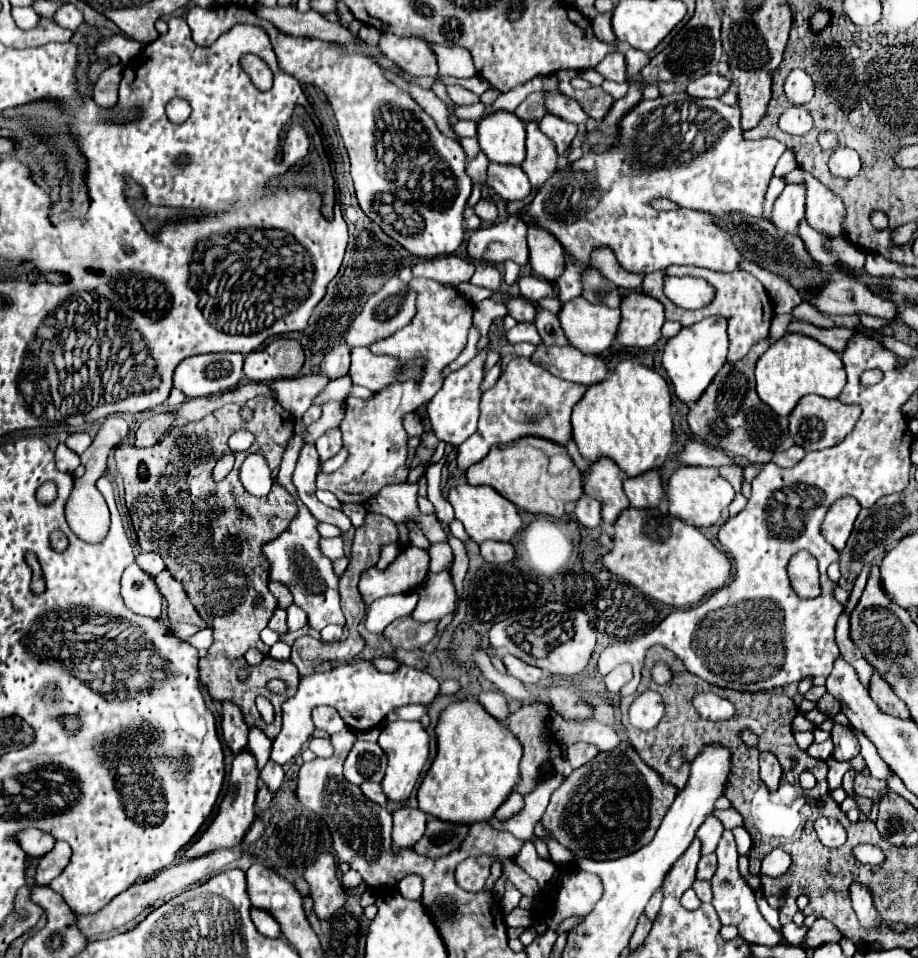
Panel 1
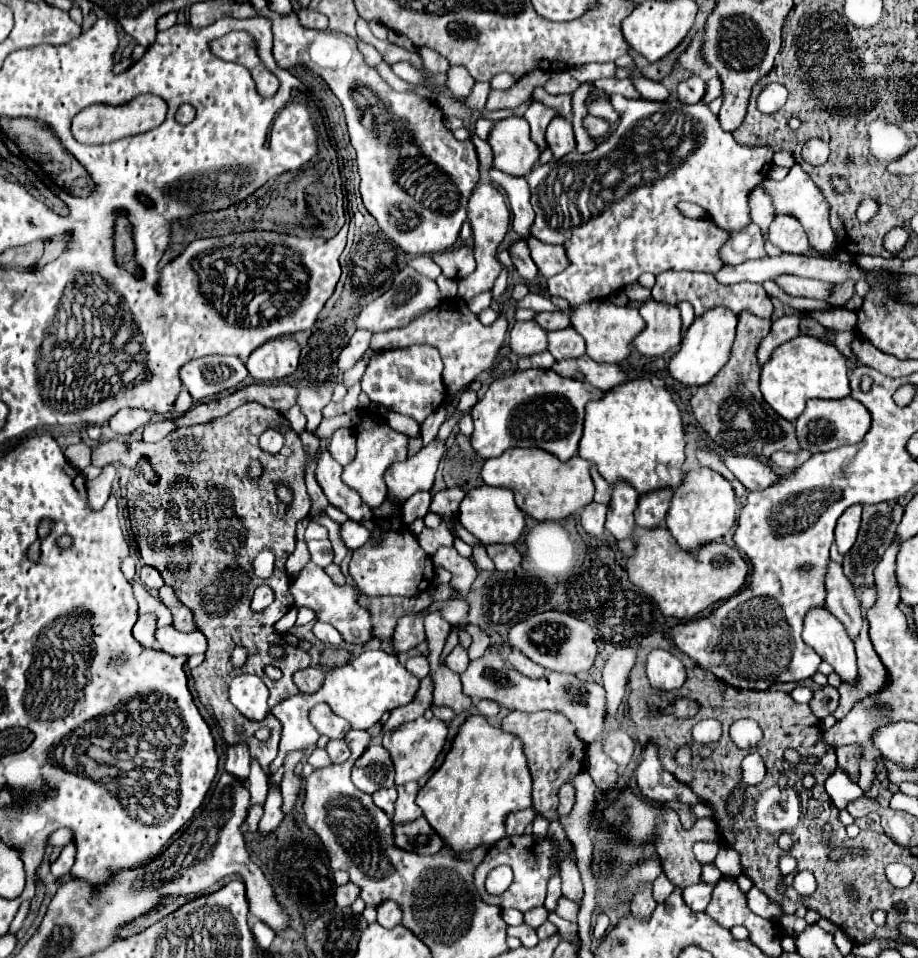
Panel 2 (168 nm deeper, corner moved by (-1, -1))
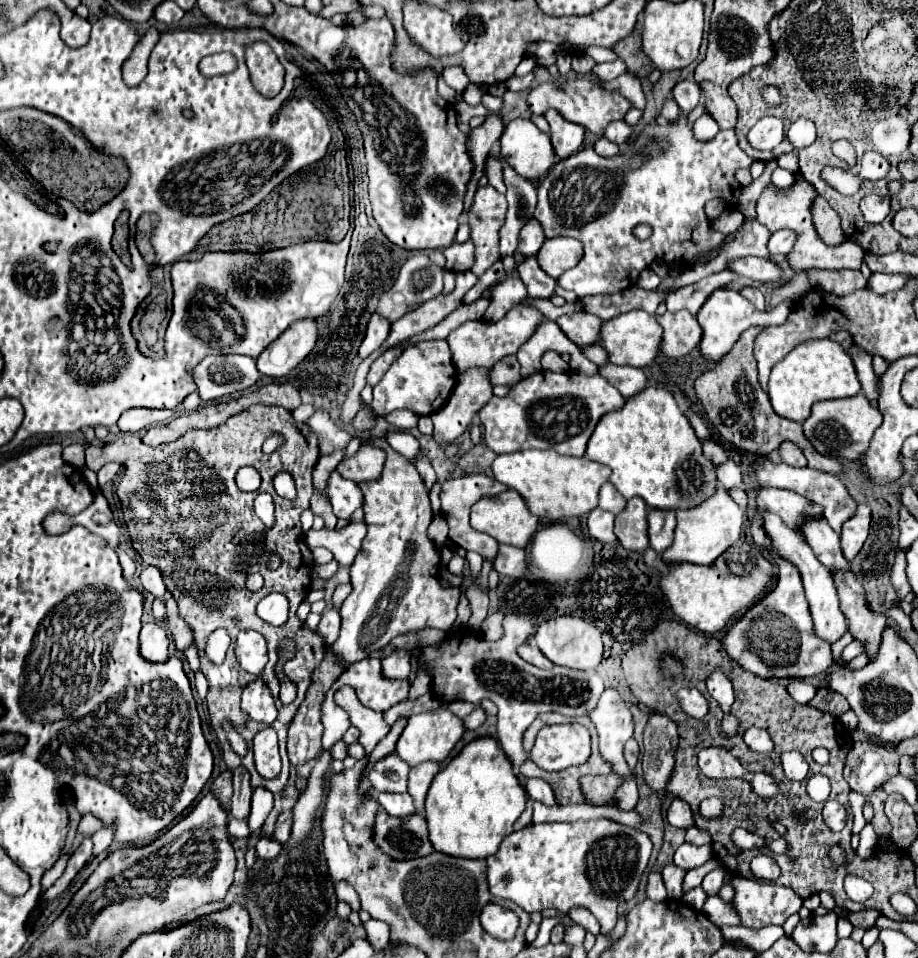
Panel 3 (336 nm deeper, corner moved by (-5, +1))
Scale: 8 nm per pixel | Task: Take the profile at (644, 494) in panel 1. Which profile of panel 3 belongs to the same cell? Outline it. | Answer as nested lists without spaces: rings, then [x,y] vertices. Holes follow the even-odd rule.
[[[648,511],[648,537],[650,537],[650,547],[656,553],[662,553],[666,547],[672,543],[676,527],[676,515],[674,511]]]

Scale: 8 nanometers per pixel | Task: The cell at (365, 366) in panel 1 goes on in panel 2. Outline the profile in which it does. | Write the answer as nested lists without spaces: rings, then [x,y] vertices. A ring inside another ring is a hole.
[[[412,345],[406,349],[392,349],[372,355],[370,365],[362,377],[362,391],[372,403],[384,405],[390,411],[410,415],[422,423],[430,413],[434,413],[448,397],[446,385],[442,381],[442,359],[432,345]]]

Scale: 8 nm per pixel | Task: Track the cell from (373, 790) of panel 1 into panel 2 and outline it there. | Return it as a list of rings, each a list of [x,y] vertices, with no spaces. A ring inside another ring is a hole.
[[[380,789],[376,791],[374,795],[374,803],[388,815],[388,817],[394,817],[394,803],[396,803],[396,789]]]

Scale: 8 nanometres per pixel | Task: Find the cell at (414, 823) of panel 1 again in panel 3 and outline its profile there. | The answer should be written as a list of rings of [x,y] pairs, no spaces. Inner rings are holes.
[[[422,763],[410,769],[408,775],[408,793],[412,795],[414,803],[416,803],[416,811],[422,813],[424,811],[424,797],[426,791],[434,779],[434,775],[440,771],[438,763]]]

